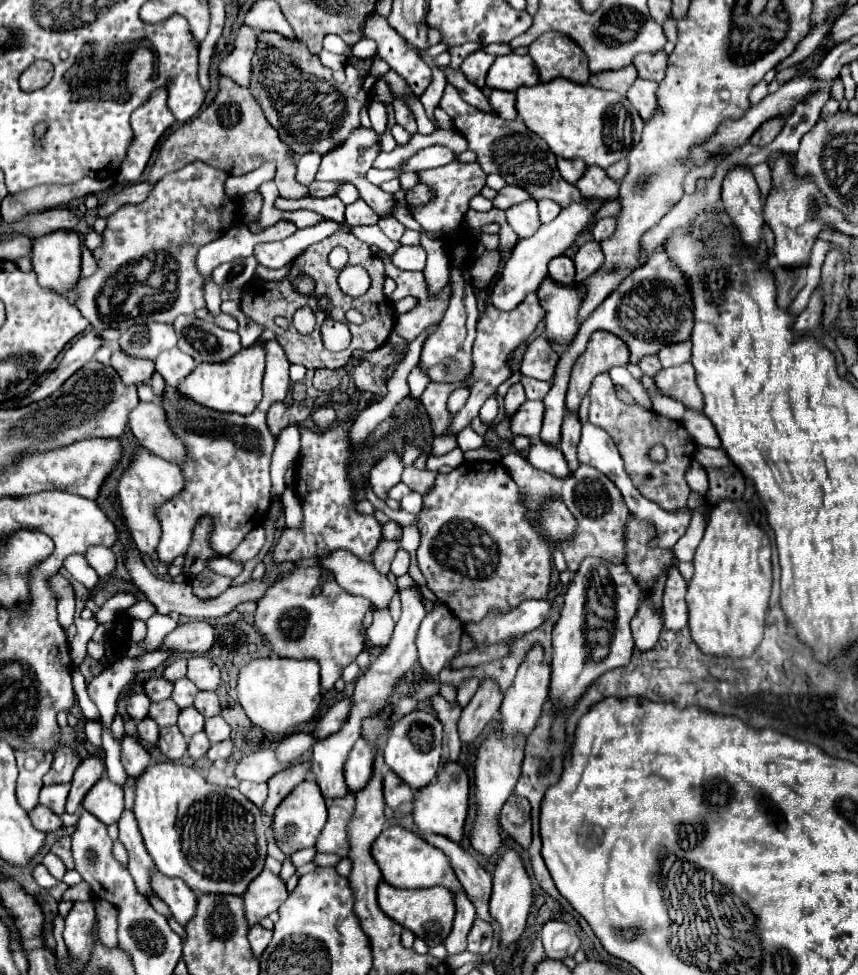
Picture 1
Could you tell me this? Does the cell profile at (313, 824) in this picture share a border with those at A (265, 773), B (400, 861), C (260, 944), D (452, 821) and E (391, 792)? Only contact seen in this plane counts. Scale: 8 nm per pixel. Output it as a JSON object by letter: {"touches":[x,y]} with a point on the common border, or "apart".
{"A":"apart","B":"apart","C":"apart","D":"apart","E":"apart"}

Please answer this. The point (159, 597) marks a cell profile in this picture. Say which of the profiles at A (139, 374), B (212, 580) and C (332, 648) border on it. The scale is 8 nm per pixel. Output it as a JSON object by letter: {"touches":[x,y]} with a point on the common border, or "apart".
{"A":"apart","B":{"touches":[203,597]},"C":{"touches":[277,580]}}

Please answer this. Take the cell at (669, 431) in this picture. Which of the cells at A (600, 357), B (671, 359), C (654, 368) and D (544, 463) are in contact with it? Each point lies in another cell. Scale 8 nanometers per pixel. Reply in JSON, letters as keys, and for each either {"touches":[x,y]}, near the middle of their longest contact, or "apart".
{"A":{"touches":[594,378]},"B":"apart","C":"apart","D":"apart"}

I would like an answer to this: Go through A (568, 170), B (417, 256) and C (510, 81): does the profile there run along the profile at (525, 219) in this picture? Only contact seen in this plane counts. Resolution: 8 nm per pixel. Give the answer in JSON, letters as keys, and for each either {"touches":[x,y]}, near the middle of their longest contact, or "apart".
{"A":"apart","B":"apart","C":"apart"}

